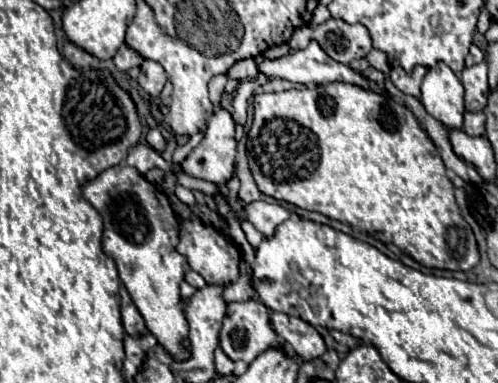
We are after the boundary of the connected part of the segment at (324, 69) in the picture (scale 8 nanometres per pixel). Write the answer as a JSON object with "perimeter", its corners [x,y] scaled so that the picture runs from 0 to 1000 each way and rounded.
{"perimeter":[[[624,102],[612,128],[588,133],[588,144],[580,138],[580,144],[568,144],[560,154],[536,154],[528,144],[516,144],[512,170],[516,170],[520,191],[532,191],[536,201],[560,201],[560,206],[576,206],[576,211],[608,217],[608,222],[624,222],[624,217],[645,222],[645,217],[661,217],[661,211],[693,211],[693,217],[737,227],[733,206],[717,185],[709,185],[701,170],[689,170],[689,164],[661,154],[661,144],[641,123],[641,112],[633,102]]]}

